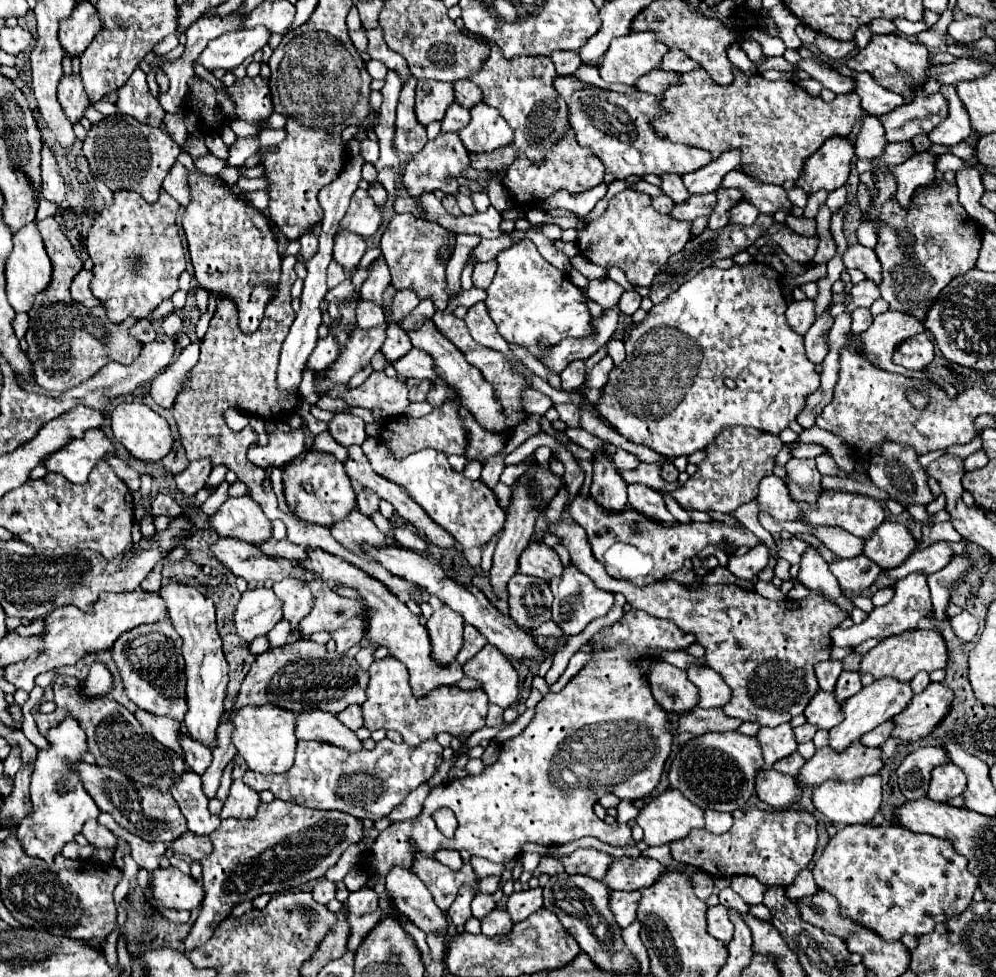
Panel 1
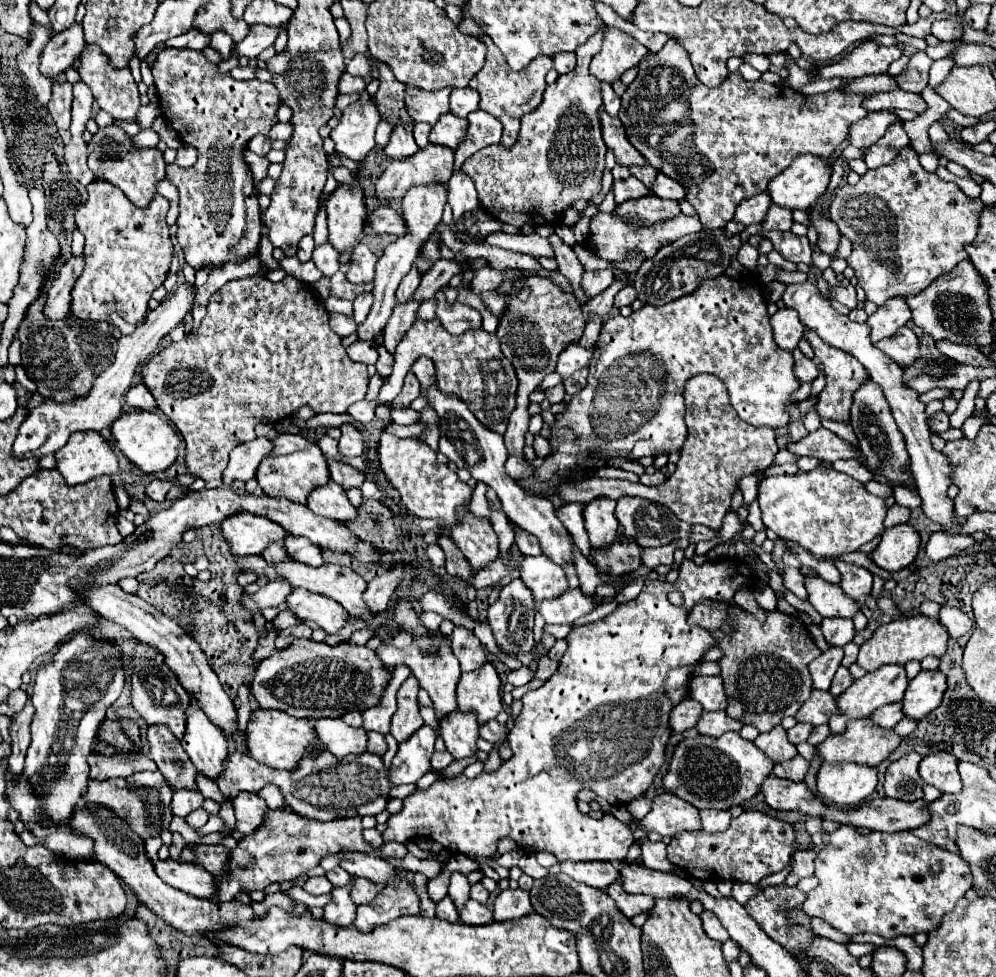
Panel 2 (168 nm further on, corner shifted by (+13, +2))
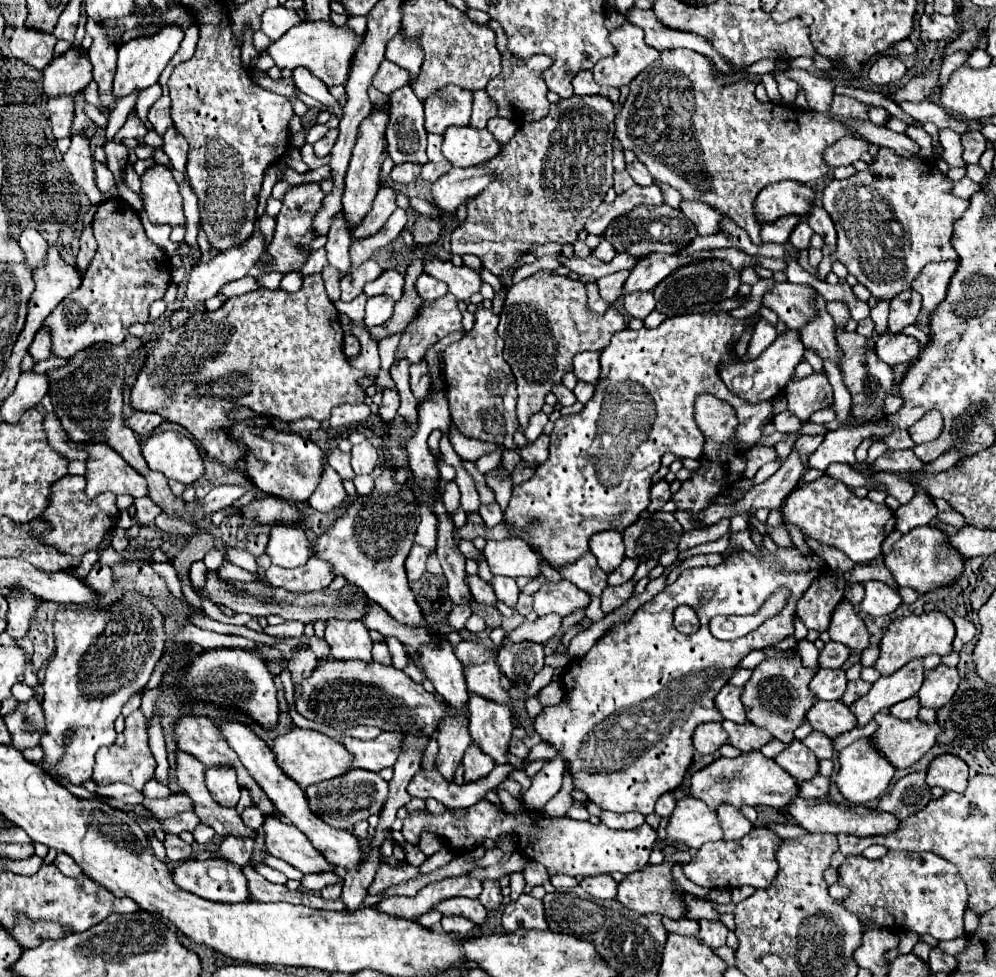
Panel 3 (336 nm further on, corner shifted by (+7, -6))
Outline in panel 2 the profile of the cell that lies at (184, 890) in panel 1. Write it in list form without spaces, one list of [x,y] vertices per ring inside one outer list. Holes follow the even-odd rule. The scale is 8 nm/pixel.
[[[156,861],[154,863],[158,877],[174,889],[186,891],[200,899],[210,899],[216,893],[214,877],[196,863],[182,863],[182,861]]]

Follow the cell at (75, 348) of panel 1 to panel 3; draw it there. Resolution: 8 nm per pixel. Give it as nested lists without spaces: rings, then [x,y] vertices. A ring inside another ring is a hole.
[[[128,335],[122,345],[98,343],[98,345],[88,347],[86,351],[80,351],[76,357],[70,359],[70,363],[68,363],[66,367],[48,371],[48,375],[50,375],[50,397],[52,397],[52,403],[54,403],[54,407],[56,407],[56,415],[58,415],[60,423],[64,425],[64,429],[68,431],[72,443],[88,445],[88,441],[92,441],[92,443],[106,443],[106,445],[110,445],[116,453],[120,453],[120,455],[126,459],[126,463],[128,463],[130,467],[134,467],[140,475],[146,477],[148,489],[150,489],[150,499],[156,501],[156,505],[160,505],[160,509],[162,509],[166,515],[178,515],[178,517],[180,517],[180,515],[184,515],[186,501],[184,501],[182,497],[172,495],[172,491],[170,491],[170,487],[168,487],[168,479],[166,479],[162,473],[148,469],[148,463],[144,461],[144,457],[142,457],[142,453],[140,453],[140,441],[138,441],[138,437],[136,437],[128,427],[124,427],[124,417],[122,417],[124,361],[128,361],[128,353],[134,353],[134,349],[138,349],[140,345],[142,345],[140,339]]]

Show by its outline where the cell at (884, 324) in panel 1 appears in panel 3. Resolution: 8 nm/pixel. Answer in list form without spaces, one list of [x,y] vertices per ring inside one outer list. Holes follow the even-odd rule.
[[[914,289],[900,293],[900,297],[894,297],[890,303],[890,319],[888,319],[890,333],[900,333],[906,325],[914,325],[920,307],[922,297]]]

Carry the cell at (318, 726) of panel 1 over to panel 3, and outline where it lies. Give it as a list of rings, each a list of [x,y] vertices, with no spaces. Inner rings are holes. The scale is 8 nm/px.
[[[384,731],[380,737],[372,741],[360,741],[346,737],[342,743],[354,755],[354,767],[366,771],[382,771],[386,767],[394,767],[398,755],[402,753],[406,733],[400,731]]]

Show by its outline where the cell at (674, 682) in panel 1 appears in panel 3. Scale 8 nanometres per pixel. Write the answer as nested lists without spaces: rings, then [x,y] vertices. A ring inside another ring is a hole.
[[[704,723],[694,731],[694,747],[700,755],[714,753],[726,743],[728,743],[728,733],[724,733],[720,723]]]

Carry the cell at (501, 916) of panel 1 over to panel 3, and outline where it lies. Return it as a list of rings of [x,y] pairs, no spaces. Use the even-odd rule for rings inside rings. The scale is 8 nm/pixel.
[[[452,897],[448,901],[440,901],[440,905],[434,905],[434,909],[442,915],[462,915],[476,925],[482,925],[486,919],[486,909],[480,905],[480,901],[468,897]]]

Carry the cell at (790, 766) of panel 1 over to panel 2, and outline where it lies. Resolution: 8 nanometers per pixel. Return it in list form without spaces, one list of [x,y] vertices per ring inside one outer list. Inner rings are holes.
[[[798,755],[798,757],[792,757],[790,761],[776,763],[772,769],[772,775],[780,779],[790,779],[790,781],[802,781],[808,771],[808,765],[810,763],[802,755]]]

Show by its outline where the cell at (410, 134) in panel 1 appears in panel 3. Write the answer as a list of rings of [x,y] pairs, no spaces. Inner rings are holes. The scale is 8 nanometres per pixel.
[[[404,163],[404,165],[396,165],[392,169],[392,181],[396,183],[414,183],[416,177],[420,175],[420,165],[414,165],[414,163]]]

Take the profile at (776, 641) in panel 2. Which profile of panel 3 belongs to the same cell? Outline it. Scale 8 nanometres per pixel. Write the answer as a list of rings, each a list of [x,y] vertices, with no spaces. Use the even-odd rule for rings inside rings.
[[[766,651],[766,661],[754,669],[752,679],[744,685],[742,703],[748,713],[748,721],[756,727],[768,729],[776,739],[790,743],[794,739],[794,729],[800,727],[806,719],[806,711],[814,705],[814,697],[808,689],[814,673],[802,667],[800,657],[784,659],[786,651]]]

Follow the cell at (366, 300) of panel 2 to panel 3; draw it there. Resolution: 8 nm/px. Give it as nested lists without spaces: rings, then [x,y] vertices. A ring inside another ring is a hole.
[[[378,295],[378,297],[370,297],[366,303],[366,319],[364,323],[368,327],[374,325],[382,325],[384,321],[388,321],[394,313],[394,305],[392,299],[388,295]]]

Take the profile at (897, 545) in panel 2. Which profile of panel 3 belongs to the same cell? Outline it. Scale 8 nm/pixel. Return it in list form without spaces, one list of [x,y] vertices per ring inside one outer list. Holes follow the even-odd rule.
[[[924,525],[902,535],[894,543],[892,551],[884,555],[884,563],[892,571],[898,587],[912,587],[922,595],[938,589],[940,585],[950,585],[956,581],[956,577],[960,577],[962,563],[966,561],[960,557],[960,553],[952,553],[952,549],[948,549],[948,535],[942,529]]]

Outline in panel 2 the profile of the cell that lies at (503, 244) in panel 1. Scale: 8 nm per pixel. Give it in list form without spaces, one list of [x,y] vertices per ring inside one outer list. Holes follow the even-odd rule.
[[[440,259],[432,265],[432,269],[422,277],[420,287],[416,289],[416,293],[412,297],[416,297],[418,301],[426,301],[430,299],[440,287],[448,285],[450,277],[454,277],[454,273],[462,273],[464,271],[466,261],[458,261],[458,259]]]

